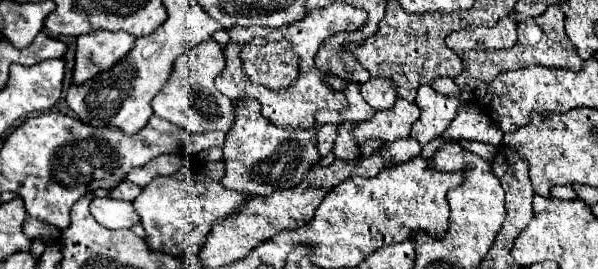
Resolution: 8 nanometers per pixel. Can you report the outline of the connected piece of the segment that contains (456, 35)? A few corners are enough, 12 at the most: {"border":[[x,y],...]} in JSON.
{"border":[[517,22],[495,28],[461,28],[445,38],[459,56],[465,50],[513,48]]}

